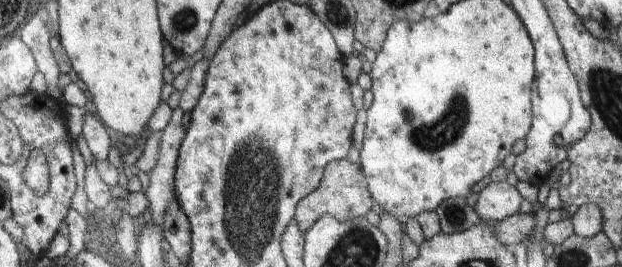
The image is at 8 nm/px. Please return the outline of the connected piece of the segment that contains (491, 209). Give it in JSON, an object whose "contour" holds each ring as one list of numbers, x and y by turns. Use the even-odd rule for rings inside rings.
{"contour":[[509,181,491,182,479,193,475,209,490,224,518,214,522,200,519,191]]}

